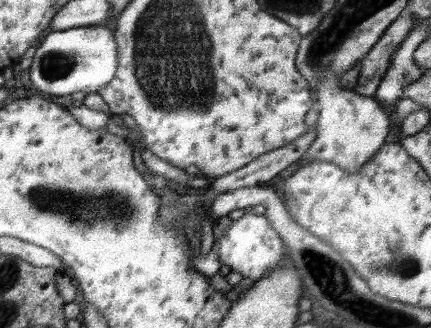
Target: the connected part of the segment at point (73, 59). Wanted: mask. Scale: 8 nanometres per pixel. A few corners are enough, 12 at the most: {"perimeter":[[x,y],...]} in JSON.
{"perimeter":[[111,25],[47,32],[31,84],[98,93],[117,71]]}

